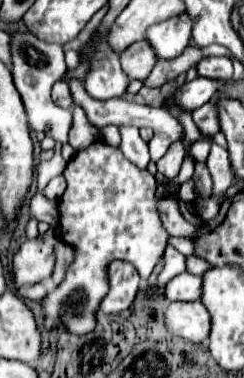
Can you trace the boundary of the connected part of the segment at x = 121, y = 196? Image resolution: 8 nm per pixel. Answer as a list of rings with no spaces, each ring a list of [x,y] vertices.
[[[96,140],[72,156],[64,170],[68,188],[58,202],[62,240],[76,252],[64,282],[46,296],[46,328],[64,326],[72,334],[90,332],[94,312],[106,296],[106,266],[120,258],[138,270],[146,280],[166,248],[168,234],[156,216],[156,180],[148,170],[136,168],[118,146]]]

